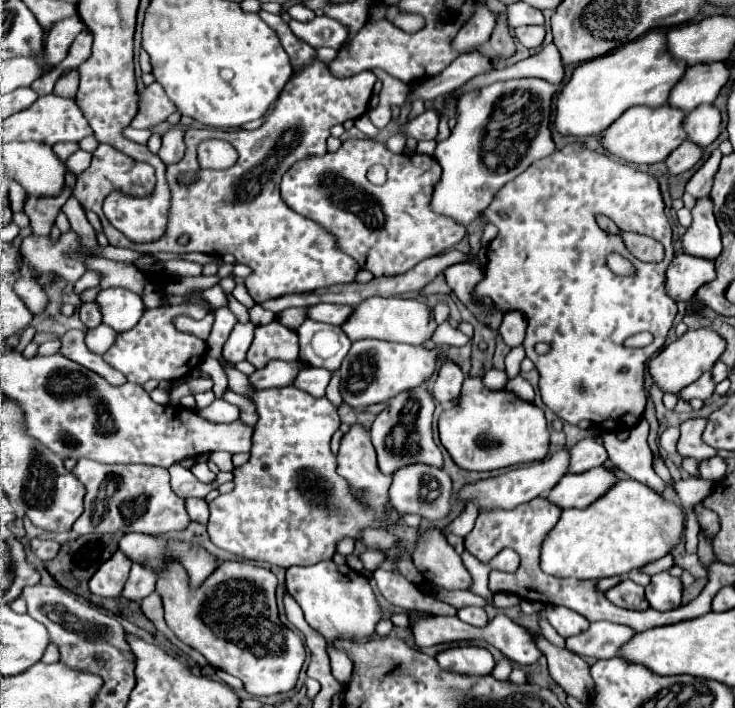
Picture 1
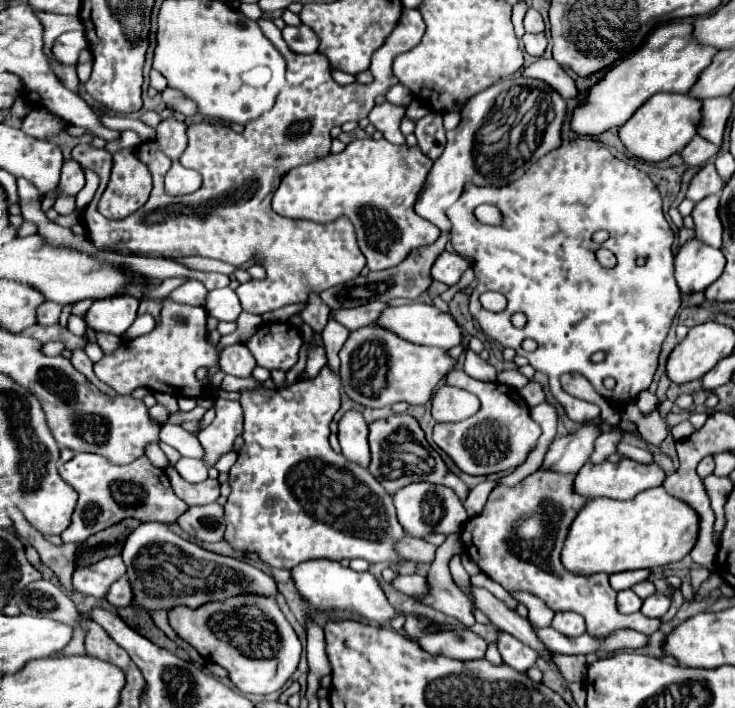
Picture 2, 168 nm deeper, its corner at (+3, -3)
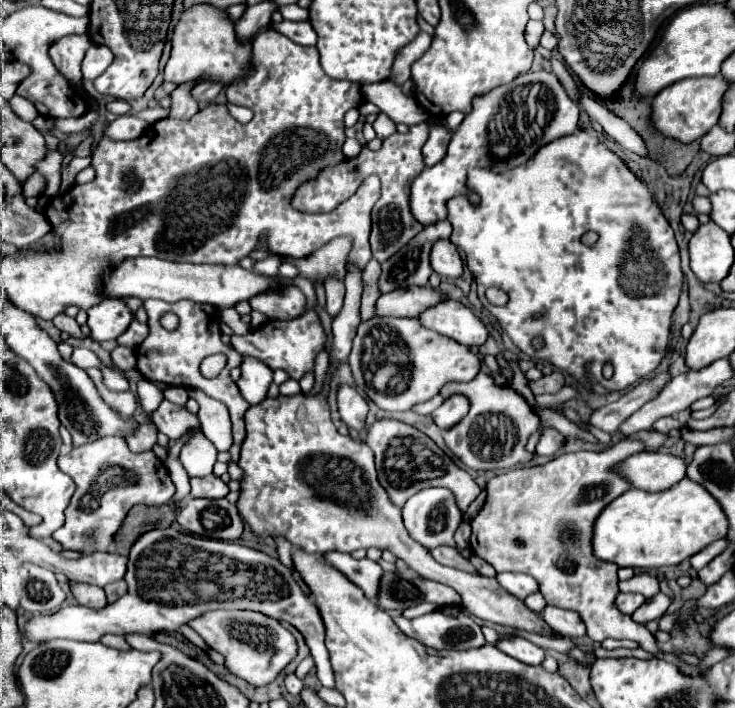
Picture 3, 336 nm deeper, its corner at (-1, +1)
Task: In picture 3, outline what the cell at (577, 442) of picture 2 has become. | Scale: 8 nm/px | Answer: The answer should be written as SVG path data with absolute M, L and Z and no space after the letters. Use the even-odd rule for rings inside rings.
M668 372L658 374L654 380L644 380L634 390L626 392L618 402L612 402L612 404L606 404L606 406L594 410L588 424L604 430L608 434L614 434L618 430L618 426L632 412L636 412L642 404L646 404L650 398L654 398L654 394L658 394L658 390L662 390L662 386L666 386L668 380L670 380Z

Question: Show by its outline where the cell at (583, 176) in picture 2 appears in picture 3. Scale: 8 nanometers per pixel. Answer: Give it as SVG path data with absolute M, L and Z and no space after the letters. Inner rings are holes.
M584 130L570 134L566 138L558 138L546 146L542 146L542 150L538 150L538 154L534 158L530 158L530 162L508 170L506 174L494 174L492 170L482 170L482 168L472 168L468 170L468 190L476 192L480 196L480 204L470 204L468 196L456 196L448 202L448 220L454 228L450 240L452 244L456 244L464 254L466 254L466 266L470 268L470 272L474 274L474 280L478 284L478 298L484 304L484 308L496 318L496 322L500 324L500 328L510 336L510 340L530 358L534 360L544 360L548 364L552 364L554 368L558 368L562 374L572 376L578 384L582 384L584 388L592 390L592 380L588 378L588 374L592 374L592 378L596 382L600 382L602 386L606 386L608 390L626 390L634 384L638 384L642 378L648 378L660 364L660 360L666 354L668 348L668 340L670 340L670 322L672 322L672 312L678 306L678 298L682 292L682 282L684 282L684 274L680 268L680 254L678 254L678 244L674 240L674 230L668 224L668 220L662 214L662 208L658 206L652 190L638 180L638 176L624 164L624 160L620 160L612 150L608 150L604 146L604 142L598 136L592 136ZM628 202L628 204L626 204ZM588 230L596 230L598 232L598 242L594 246L586 246L582 244L582 234ZM496 286L502 288L510 300L506 306L498 308L488 304L488 300L484 298L486 288ZM532 314L540 314L540 318L532 320ZM534 336L542 336L544 338L544 348L542 350L534 350L530 346L530 340ZM592 360L590 366L586 366ZM610 362L614 366L614 376L610 380L604 380L602 376L602 368L604 364Z

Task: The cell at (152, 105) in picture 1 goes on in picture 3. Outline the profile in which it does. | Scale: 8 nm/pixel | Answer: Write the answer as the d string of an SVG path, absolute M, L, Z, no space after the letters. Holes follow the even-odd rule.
M198 82L190 92L196 102L212 102L220 90L222 90L222 86L214 84L214 82Z

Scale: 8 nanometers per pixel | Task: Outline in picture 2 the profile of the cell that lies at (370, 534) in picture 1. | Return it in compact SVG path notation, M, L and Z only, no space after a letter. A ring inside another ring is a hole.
M404 536L402 542L396 544L396 548L408 562L416 562L416 564L432 564L434 554L436 554L434 544L430 544L426 540L412 538L412 536Z

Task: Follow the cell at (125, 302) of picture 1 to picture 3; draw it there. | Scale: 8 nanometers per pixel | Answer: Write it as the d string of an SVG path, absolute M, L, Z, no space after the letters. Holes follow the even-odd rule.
M106 298L88 310L88 326L92 332L90 336L96 342L116 340L130 326L132 320L132 310L126 306L124 300L118 298Z

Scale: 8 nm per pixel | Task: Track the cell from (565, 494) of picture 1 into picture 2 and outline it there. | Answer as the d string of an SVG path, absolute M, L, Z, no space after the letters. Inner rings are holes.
M622 460L622 462L602 462L594 466L592 462L586 462L582 470L576 476L576 492L586 496L586 498L598 498L598 496L608 496L608 498L618 498L618 500L628 500L640 494L640 490L648 490L654 486L662 486L666 474L658 464L640 464L634 460Z

